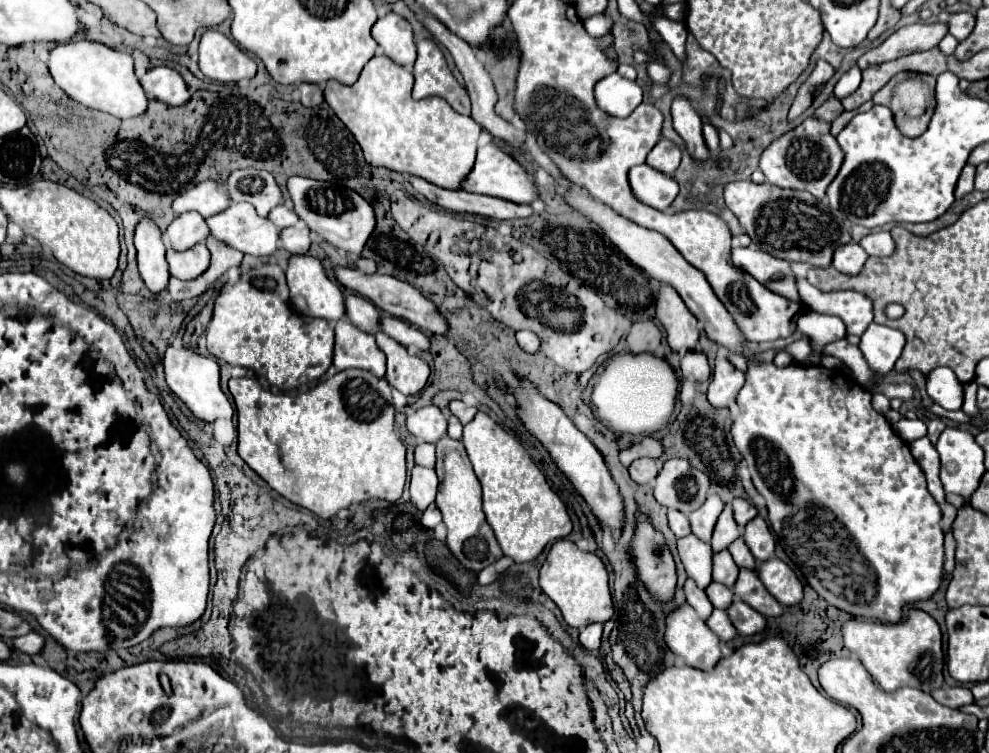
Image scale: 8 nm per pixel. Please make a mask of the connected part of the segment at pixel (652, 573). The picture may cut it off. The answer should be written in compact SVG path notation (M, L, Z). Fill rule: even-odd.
M643 516L637 518L633 528L629 552L633 556L637 578L651 590L659 602L669 602L675 590L675 562L667 550L665 538Z

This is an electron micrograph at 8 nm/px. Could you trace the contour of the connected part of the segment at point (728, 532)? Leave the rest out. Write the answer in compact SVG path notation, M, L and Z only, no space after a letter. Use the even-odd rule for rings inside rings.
M725 506L725 510L721 512L721 516L719 516L717 524L715 524L715 530L713 530L713 540L711 540L713 552L729 548L729 544L739 536L741 536L741 532L739 532L739 526L737 526L737 522L733 518L733 508Z

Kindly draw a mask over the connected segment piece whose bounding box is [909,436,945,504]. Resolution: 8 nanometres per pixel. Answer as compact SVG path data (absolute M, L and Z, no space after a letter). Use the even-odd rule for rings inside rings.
M923 436L923 438L915 440L915 442L911 442L909 450L911 450L913 458L919 462L919 466L923 468L923 472L927 476L927 486L929 486L931 496L939 504L943 504L945 492L943 492L943 484L939 480L939 456L937 456L935 446L929 442L927 436Z

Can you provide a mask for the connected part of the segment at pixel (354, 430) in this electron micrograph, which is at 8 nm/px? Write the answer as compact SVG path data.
M353 368L353 370L337 372L335 376L319 382L315 388L311 388L307 392L297 392L297 394L285 394L285 392L273 394L271 390L261 388L261 384L257 382L257 378L231 378L229 380L229 392L231 392L233 400L235 400L237 418L239 418L239 456L273 490L277 490L281 496L285 496L293 504L299 504L303 508L309 508L311 512L315 512L321 518L331 518L341 508L355 506L357 502L363 502L363 500L369 500L369 498L383 498L383 500L389 500L389 502L395 502L395 500L401 498L403 486L405 486L405 444L393 432L393 416L395 416L395 410L393 410L393 400L391 400L391 388L389 388L389 384L387 384L385 378L377 378L369 370L357 370L357 368Z

